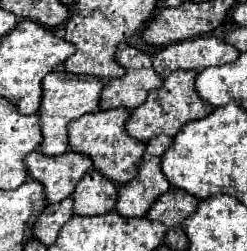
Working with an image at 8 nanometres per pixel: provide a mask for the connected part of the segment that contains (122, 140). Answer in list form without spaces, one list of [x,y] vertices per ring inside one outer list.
[[[110,108],[110,110],[98,110],[86,116],[80,116],[78,120],[70,122],[68,126],[68,138],[70,148],[74,152],[88,154],[94,160],[94,166],[98,172],[102,172],[106,178],[114,180],[116,184],[126,184],[138,174],[138,166],[142,164],[142,154],[146,152],[146,142],[132,138],[126,132],[126,122],[130,120],[130,110],[126,108]]]

